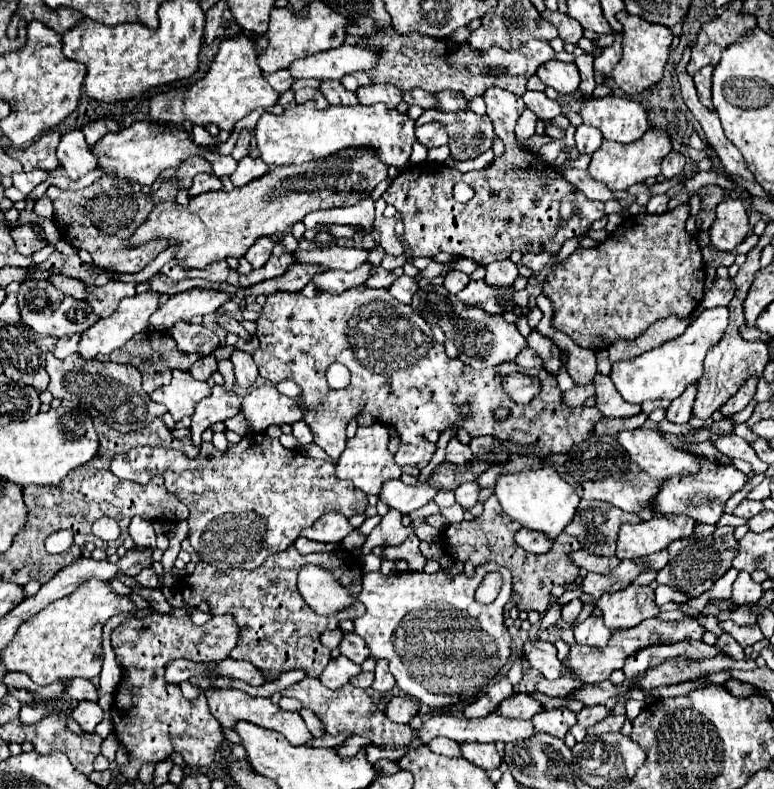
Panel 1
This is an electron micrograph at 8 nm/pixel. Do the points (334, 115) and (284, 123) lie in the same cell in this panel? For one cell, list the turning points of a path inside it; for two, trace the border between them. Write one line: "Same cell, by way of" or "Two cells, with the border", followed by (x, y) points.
Same cell, by way of (309, 123)

